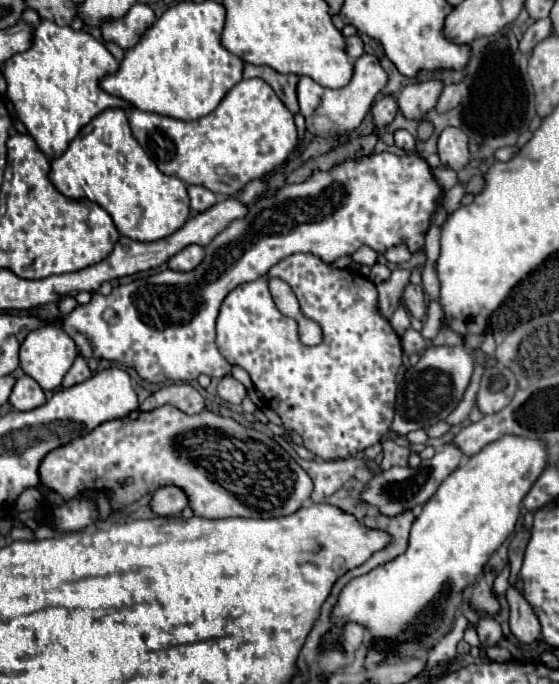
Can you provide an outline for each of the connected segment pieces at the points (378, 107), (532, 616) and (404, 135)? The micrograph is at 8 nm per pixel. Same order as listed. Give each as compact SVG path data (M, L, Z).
M392 95L390 97L384 97L378 103L374 103L374 107L372 107L372 123L378 129L384 129L384 127L388 127L394 121L396 111L398 111L396 99Z
M518 583L508 587L506 601L510 605L510 631L512 631L512 635L522 645L536 641L540 637L540 621L536 617L536 611L532 609L532 605L524 599Z
M396 131L394 139L396 139L396 147L400 147L400 149L404 149L408 153L414 151L414 137L408 131Z

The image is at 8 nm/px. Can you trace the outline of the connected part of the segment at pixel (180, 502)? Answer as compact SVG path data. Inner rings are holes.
M176 485L162 487L154 493L152 509L158 515L180 515L184 507L188 507L188 497Z

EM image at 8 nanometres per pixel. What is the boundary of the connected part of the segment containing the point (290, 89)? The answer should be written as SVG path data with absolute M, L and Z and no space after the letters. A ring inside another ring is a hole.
M246 63L244 65L244 79L252 79L252 77L264 79L274 89L274 93L280 97L280 101L286 105L286 109L292 115L296 115L300 111L298 99L296 99L296 87L298 87L296 75L282 75L270 67L256 67L256 65Z

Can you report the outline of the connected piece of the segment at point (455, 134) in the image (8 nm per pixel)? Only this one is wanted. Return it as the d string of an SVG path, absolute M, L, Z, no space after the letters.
M446 127L438 137L438 157L442 165L460 171L468 165L470 153L468 153L468 137L458 127Z

